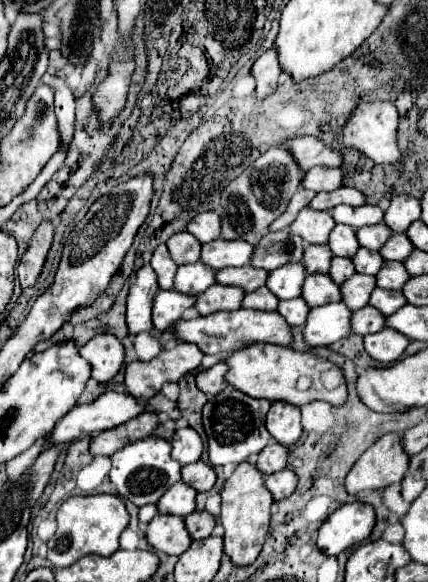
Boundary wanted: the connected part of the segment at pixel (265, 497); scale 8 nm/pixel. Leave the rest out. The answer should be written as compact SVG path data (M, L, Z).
M241 462L235 472L231 474L231 478L225 480L223 484L223 492L221 492L221 514L219 520L225 528L225 554L231 558L231 562L235 566L249 566L257 560L267 530L269 530L269 506L273 502L271 492L265 490L263 486L263 474L251 466L249 462Z

